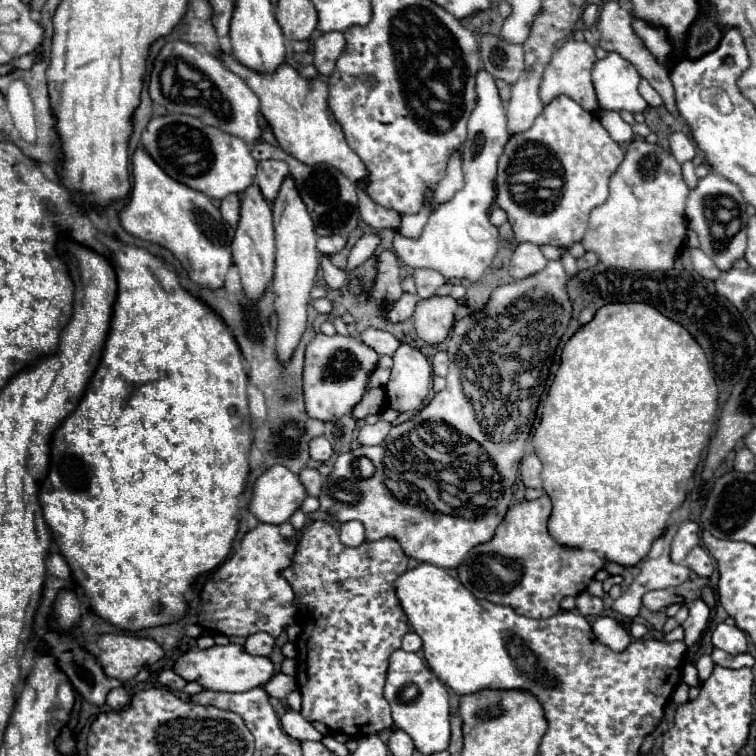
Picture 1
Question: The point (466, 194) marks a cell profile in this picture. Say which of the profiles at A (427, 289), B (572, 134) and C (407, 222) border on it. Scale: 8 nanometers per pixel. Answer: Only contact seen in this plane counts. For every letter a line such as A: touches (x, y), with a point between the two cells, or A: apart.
A: touches (432, 269)
B: touches (496, 170)
C: touches (412, 237)

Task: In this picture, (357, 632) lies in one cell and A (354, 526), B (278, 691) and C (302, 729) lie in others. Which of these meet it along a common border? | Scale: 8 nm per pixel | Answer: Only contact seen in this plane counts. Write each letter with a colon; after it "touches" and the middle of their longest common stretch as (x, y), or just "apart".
A: touches (347, 545)
B: touches (297, 682)
C: touches (304, 717)

